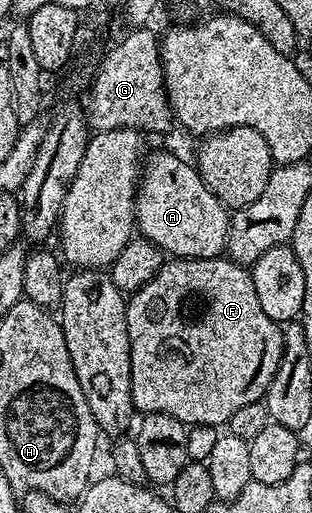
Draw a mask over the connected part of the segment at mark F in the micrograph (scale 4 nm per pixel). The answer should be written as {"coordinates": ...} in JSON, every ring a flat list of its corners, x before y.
{"coordinates":[[171,257,139,290,129,295,126,304,126,323,128,324,128,340,130,341,130,363,132,364,132,404,139,415,167,414,176,420,186,423,187,427,212,426,222,428,238,408,265,399,268,384,272,384,272,376,276,376,276,368,282,359,282,326,264,316,264,308,260,308,260,300,256,298,256,284,252,282,249,269,231,262,229,257,216,258,176,258]]}

